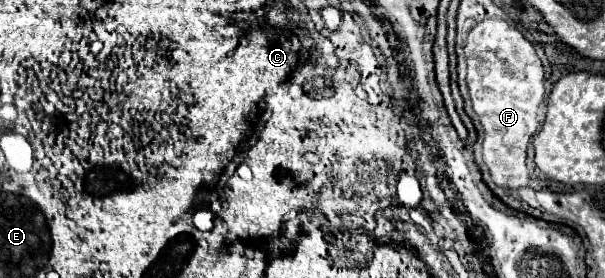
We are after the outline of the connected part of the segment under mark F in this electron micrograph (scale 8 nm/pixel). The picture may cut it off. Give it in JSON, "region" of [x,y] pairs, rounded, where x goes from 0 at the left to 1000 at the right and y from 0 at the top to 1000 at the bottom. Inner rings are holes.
{"region":[[[833,68],[793,76],[774,119],[767,198],[774,234],[770,299],[783,399],[800,457],[800,586],[820,665],[833,680],[860,680],[876,658],[869,536],[876,493],[889,471],[886,399],[899,356],[899,241],[883,162]]]}

